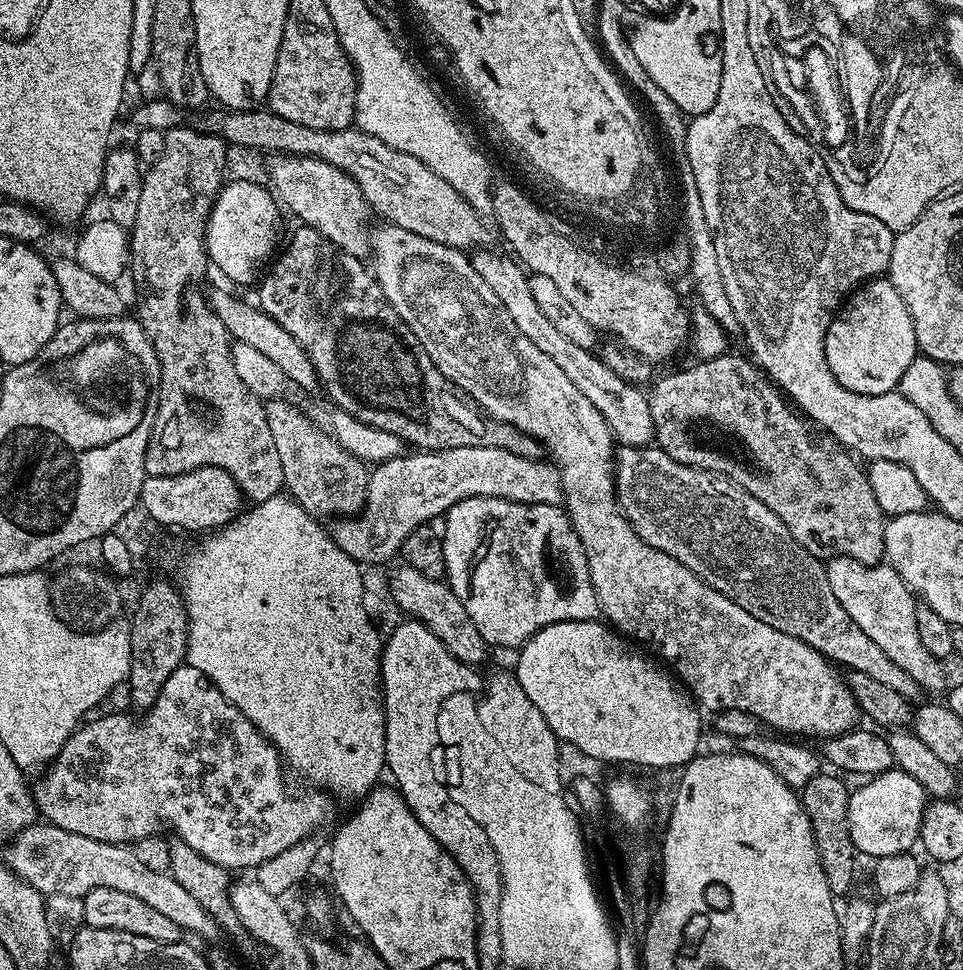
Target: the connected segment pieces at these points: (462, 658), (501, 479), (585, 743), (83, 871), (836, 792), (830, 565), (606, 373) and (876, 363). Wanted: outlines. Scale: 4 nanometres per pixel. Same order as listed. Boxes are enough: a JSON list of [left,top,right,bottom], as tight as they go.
[[390,566,489,665],[330,446,564,566],[514,619,702,770],[2,822,222,940],[799,770,858,898],[826,556,946,693],[470,250,656,448],[824,278,918,396]]

